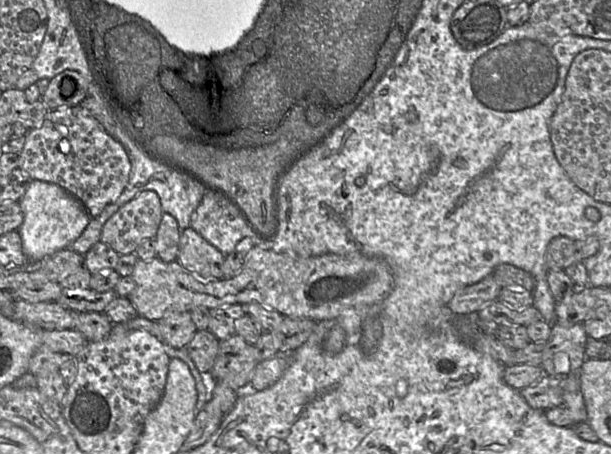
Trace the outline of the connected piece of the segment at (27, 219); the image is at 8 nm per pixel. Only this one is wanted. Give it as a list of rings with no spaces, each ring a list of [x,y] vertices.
[[[32,180],[19,201],[24,221],[17,230],[23,250],[31,262],[40,262],[70,248],[88,226],[91,217],[83,204],[59,185]]]

